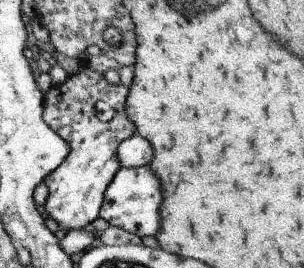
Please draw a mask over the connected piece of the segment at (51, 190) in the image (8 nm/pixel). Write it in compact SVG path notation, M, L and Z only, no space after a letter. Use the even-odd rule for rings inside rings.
M83 62L79 72L69 75L64 84L52 85L50 90L43 94L44 122L56 131L69 146L66 158L49 175L44 177L42 184L48 191L45 204L48 218L52 218L58 228L70 230L89 228L91 222L99 217L100 207L104 202L104 193L114 175L120 170L117 150L120 144L137 132L136 125L125 113L126 97L129 88L118 83L109 83L105 76Z

